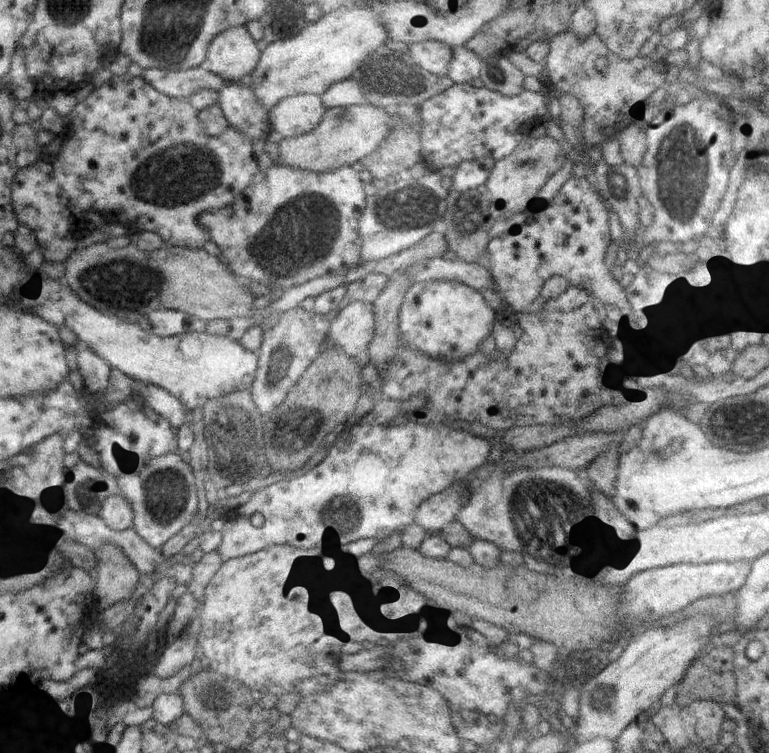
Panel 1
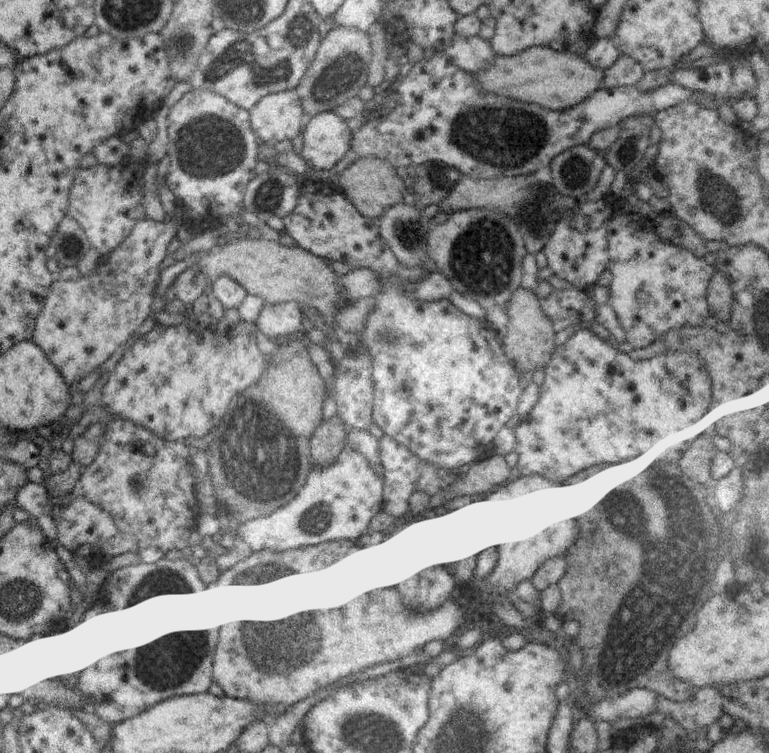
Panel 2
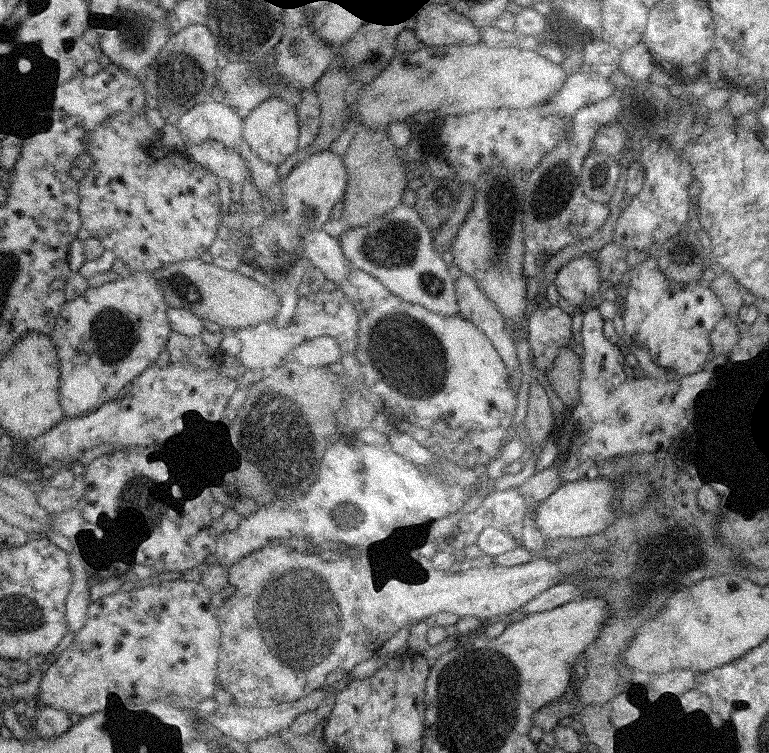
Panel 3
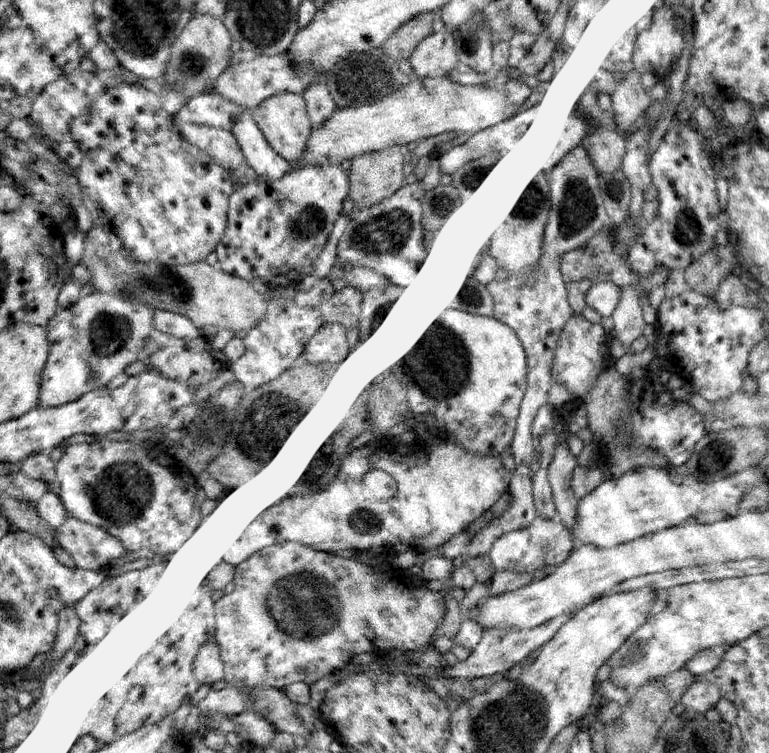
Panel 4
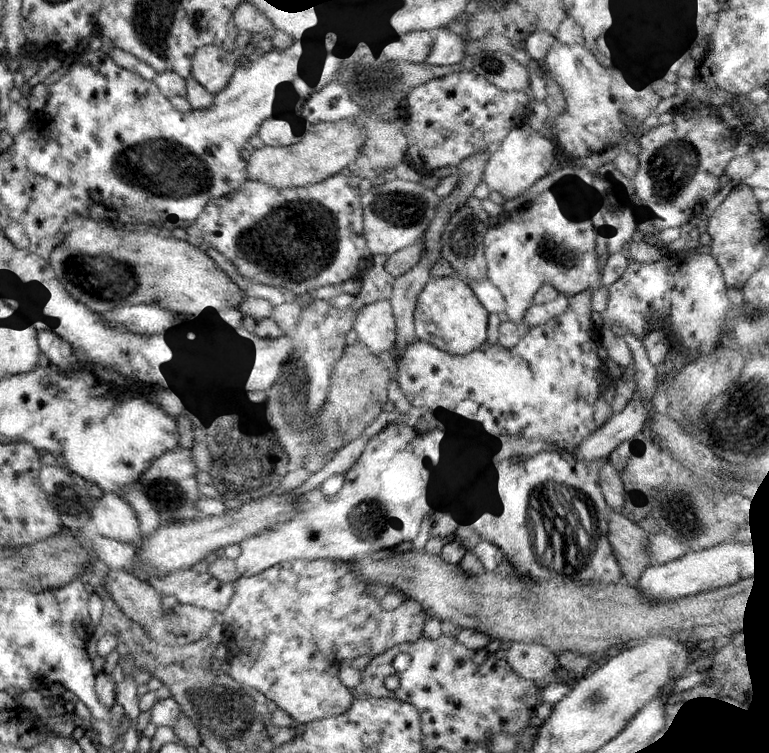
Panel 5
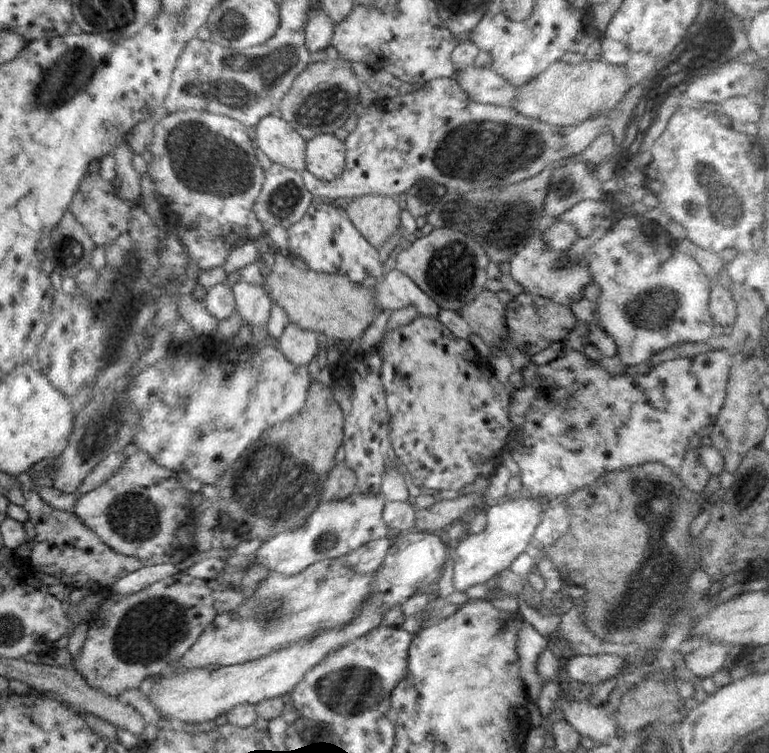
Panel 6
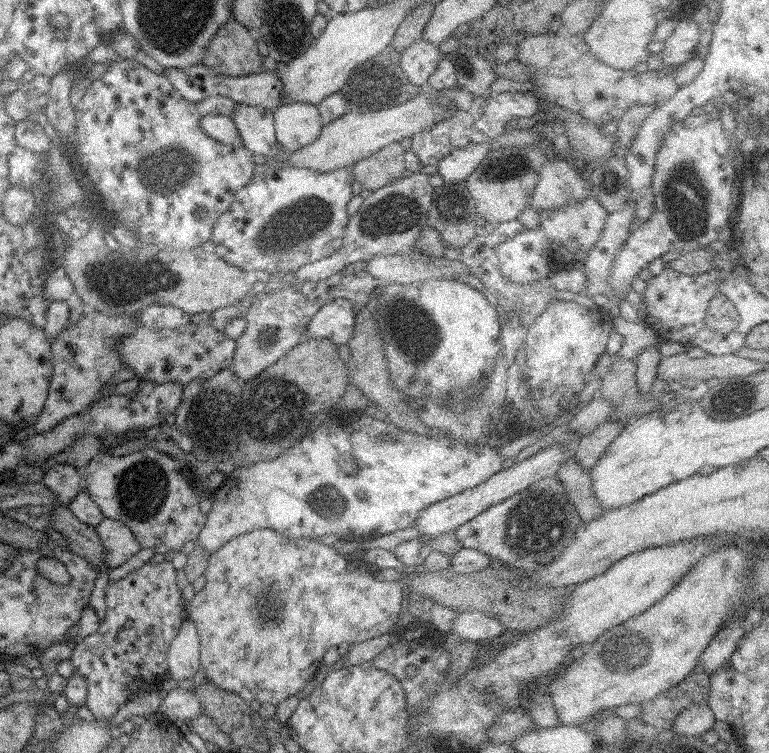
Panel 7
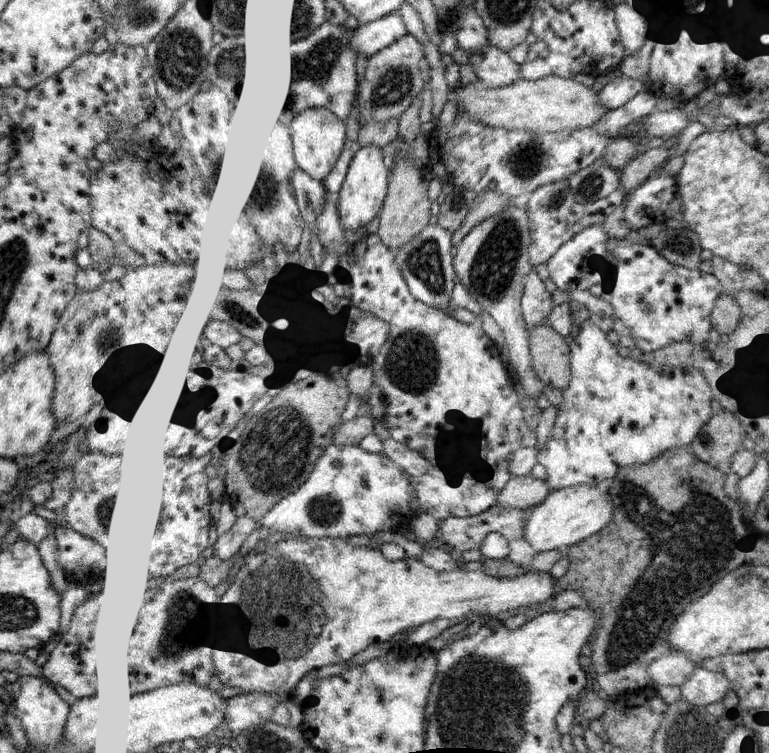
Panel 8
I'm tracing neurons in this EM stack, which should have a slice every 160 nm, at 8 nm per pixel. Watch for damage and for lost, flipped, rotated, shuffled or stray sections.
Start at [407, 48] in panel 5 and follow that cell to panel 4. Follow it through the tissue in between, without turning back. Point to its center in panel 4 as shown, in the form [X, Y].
[438, 55]

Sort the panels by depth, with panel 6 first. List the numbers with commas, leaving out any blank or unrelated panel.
6, 2, 8, 3, 4, 7, 1, 5

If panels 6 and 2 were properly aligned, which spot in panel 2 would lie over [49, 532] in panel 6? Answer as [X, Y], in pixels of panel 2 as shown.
[57, 498]

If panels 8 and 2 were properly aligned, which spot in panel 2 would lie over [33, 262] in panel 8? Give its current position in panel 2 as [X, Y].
[8, 261]

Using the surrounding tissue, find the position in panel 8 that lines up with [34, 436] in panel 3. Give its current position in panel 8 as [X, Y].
[13, 448]

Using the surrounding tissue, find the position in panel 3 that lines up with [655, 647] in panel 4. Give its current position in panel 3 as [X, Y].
[646, 653]

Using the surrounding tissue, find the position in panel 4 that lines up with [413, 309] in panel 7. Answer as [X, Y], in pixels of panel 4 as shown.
[438, 340]

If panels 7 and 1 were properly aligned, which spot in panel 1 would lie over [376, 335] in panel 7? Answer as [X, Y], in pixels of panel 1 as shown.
[381, 342]

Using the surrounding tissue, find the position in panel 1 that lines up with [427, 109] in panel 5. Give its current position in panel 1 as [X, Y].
[440, 116]

